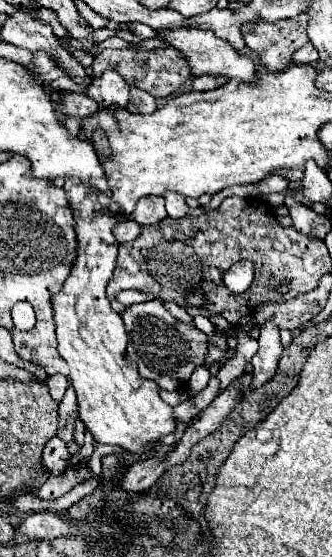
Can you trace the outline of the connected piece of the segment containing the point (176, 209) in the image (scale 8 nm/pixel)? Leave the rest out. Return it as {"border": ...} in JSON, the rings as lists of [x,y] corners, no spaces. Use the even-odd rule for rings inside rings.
{"border":[[[163,193],[165,205],[167,205],[167,213],[169,217],[185,217],[189,213],[189,207],[185,205],[185,197],[179,193]]]}

